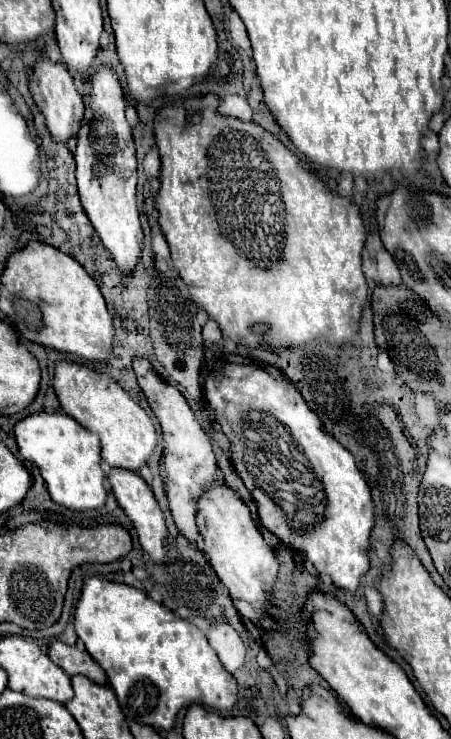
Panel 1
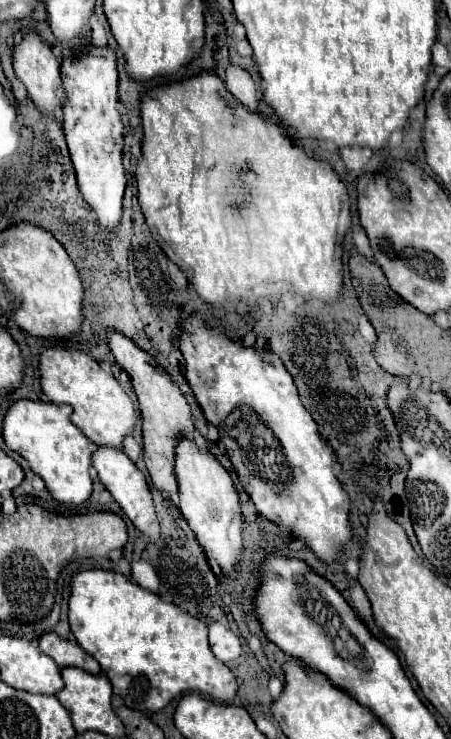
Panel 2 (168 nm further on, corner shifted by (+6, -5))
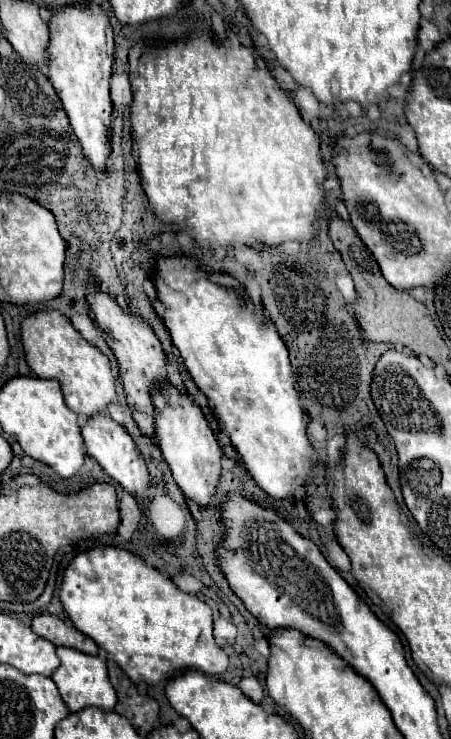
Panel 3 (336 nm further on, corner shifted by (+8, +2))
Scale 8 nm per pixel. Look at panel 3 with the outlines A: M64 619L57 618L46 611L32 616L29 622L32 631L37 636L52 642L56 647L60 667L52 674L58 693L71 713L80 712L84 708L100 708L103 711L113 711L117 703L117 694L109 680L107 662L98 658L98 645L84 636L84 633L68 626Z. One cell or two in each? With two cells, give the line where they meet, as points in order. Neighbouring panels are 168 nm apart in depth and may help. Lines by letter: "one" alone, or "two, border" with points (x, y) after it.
A: two, border (57, 647), (61, 645), (74, 647), (84, 653), (97, 656)

